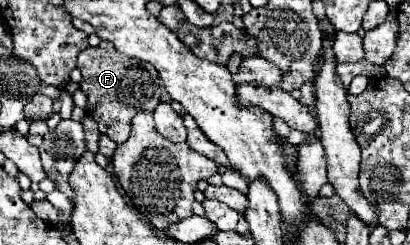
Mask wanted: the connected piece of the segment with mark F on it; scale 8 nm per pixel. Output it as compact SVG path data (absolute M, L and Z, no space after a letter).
M100 42L96 48L86 48L78 56L78 70L82 72L80 88L88 96L86 112L100 126L100 132L122 144L130 134L130 120L138 112L152 112L160 104L162 80L158 72L142 60L128 58L118 52L110 42Z

